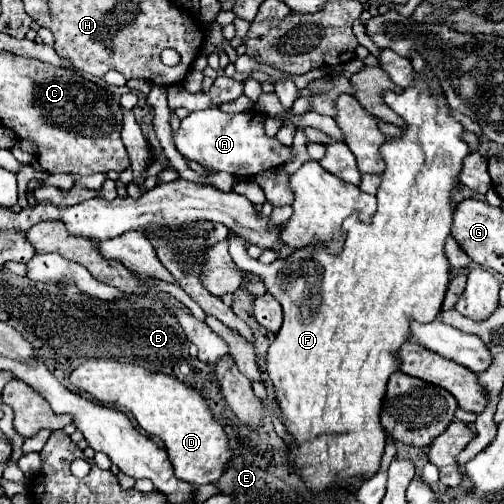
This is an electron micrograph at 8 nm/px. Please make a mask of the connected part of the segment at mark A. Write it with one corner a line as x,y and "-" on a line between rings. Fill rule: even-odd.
220,108
196,110
180,120
180,128
172,132
178,152
186,160
198,162
204,170
228,172
236,178
252,178
258,172
280,166
292,158
292,150
264,134
264,116
260,112
226,114

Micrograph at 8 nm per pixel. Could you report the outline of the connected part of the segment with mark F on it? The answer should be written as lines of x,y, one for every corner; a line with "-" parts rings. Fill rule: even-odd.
426,66
428,72
416,72
414,74
414,80
412,80
412,86
404,88
400,94
396,92
382,92
382,100
400,116
404,118
406,126
400,128
402,134
396,136
396,138
388,138
382,146
380,146
380,154
382,154
382,160
386,164
386,170
380,174
382,182
378,186
378,210
376,214
372,216
372,220
366,224
366,222
360,222
360,214
350,214
344,224
342,224
342,232
346,236
346,242
342,246
342,250
338,254
330,254
328,248
324,244
314,244
314,246
302,246
302,248
296,248
288,258
280,258
272,264
260,264
258,260
250,258
244,250
244,242
242,240
234,240
230,238
230,256
232,260
244,270
244,272
252,272
256,276
260,276
260,280
266,284
266,290
268,294
272,294
280,304
282,304
282,310
284,310
284,322
282,322
282,328
280,332
276,334
276,340
270,344
268,348
268,354
266,354
266,368
268,368
268,374
272,378
272,384
276,388
276,396
278,396
278,404
280,404
280,410
282,410
282,422
284,426
294,434
296,438
296,444
290,446
290,460
294,462
296,466
296,472
302,476
302,480
306,482
306,486
314,492
320,492
324,488
330,488
330,486
338,486
340,480
350,480
352,476
364,476
364,478
372,478
380,466
380,458
382,458
382,452
384,452
384,446
386,446
386,434
380,426
380,404
382,404
382,398
384,398
384,392
386,392
386,382
390,378
390,374
394,374
400,366
400,360
396,360
392,356
392,352
396,352
400,348
400,342
406,342
410,338
410,326
408,326
408,318
414,318
418,322
432,322
440,308
442,308
442,300
444,300
444,294
446,294
446,288
448,288
448,282
450,282
450,262
448,262
448,256
444,252
444,244
446,244
446,238
450,236
450,228
452,228
452,216
454,216
454,210
456,210
456,202
454,202
454,188
458,186
458,176
460,176
460,170
462,170
462,164
464,164
464,158
470,154
470,148
466,146
466,142
462,140
462,136
466,134
466,128
462,126
462,122
458,122
454,116
452,116
452,110
450,106
446,104
446,96
444,94
434,94
428,86
430,86
430,76
432,70
430,66

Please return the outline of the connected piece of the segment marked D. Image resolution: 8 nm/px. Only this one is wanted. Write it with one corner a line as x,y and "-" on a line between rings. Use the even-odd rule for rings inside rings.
110,358
86,360
72,370
70,382
88,392
98,404
130,412
148,436
162,438
176,478
196,484
210,484
222,476
224,466
232,456
228,438
196,388
180,382
178,378
144,370
138,364

